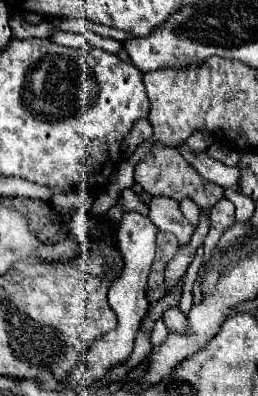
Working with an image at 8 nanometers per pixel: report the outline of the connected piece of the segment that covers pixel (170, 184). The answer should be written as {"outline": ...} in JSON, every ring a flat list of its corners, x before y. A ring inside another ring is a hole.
{"outline":[[160,145,154,147,154,151,142,163,135,166,134,180,143,187,144,191,148,191,154,197,170,197,176,201,188,197,202,209,210,209,214,203,218,203,224,197,222,187,202,179,198,171,194,171,194,167,186,163,180,151,172,147,160,147]]}

